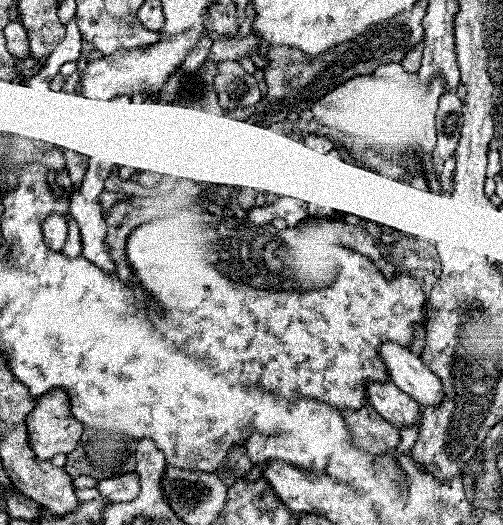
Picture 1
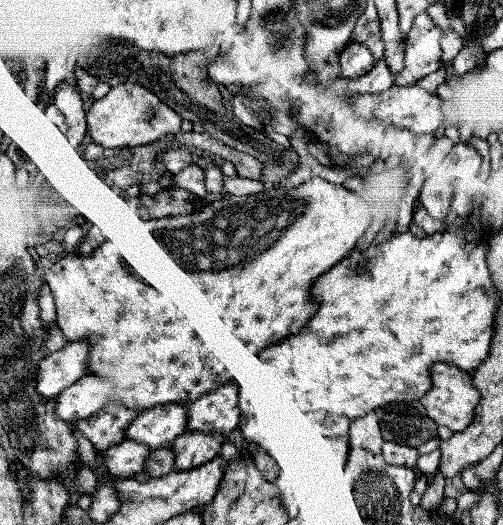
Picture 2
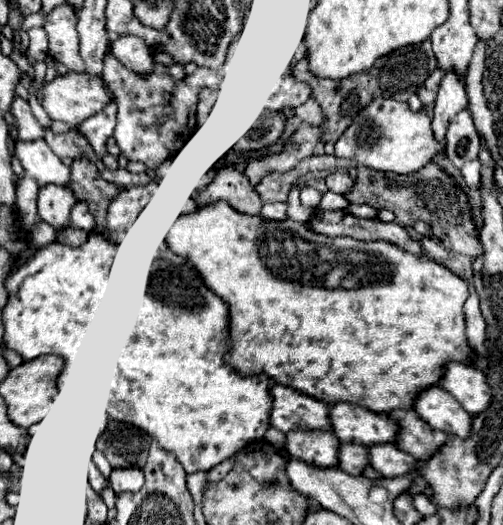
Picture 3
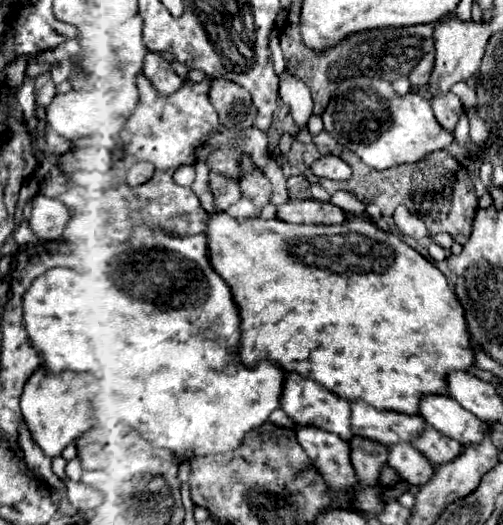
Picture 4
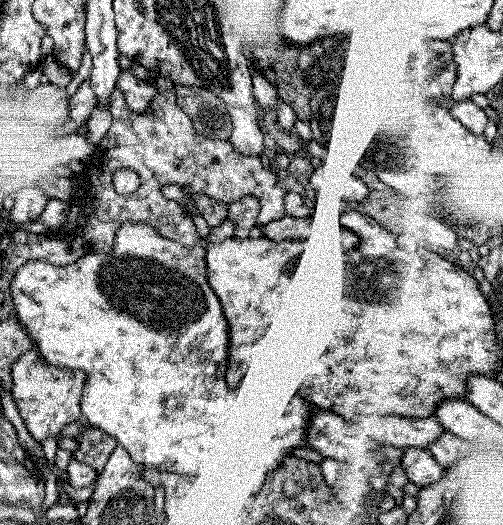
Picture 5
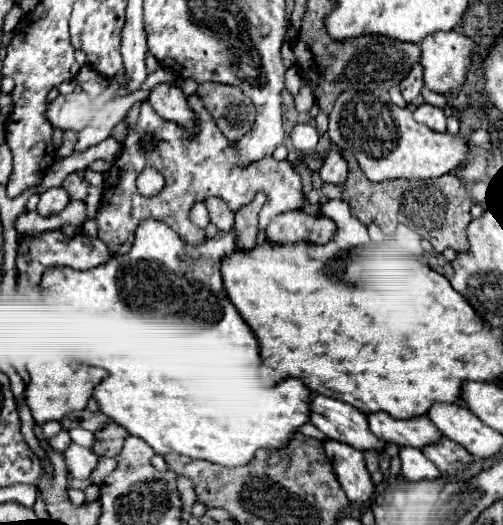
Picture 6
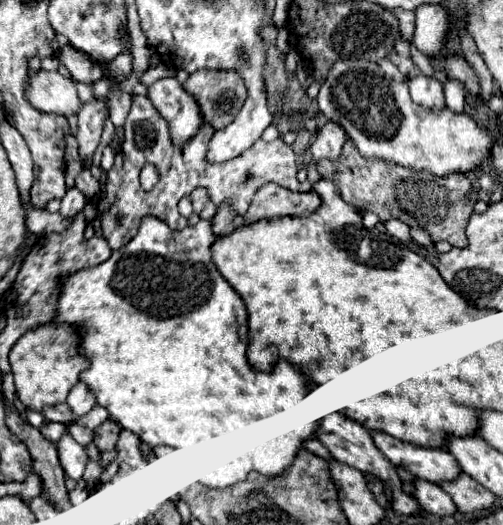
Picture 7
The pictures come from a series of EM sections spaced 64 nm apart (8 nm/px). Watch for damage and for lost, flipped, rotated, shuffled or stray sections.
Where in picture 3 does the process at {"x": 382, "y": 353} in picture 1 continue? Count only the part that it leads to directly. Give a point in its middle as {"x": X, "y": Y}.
{"x": 464, "y": 381}

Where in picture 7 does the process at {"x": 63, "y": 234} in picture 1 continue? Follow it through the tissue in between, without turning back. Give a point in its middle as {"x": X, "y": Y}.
{"x": 74, "y": 202}

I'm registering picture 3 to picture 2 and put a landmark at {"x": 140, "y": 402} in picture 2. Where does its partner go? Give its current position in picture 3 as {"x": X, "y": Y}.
{"x": 372, "y": 402}

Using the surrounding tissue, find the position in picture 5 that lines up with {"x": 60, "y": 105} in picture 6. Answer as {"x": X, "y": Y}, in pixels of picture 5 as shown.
{"x": 27, "y": 95}

